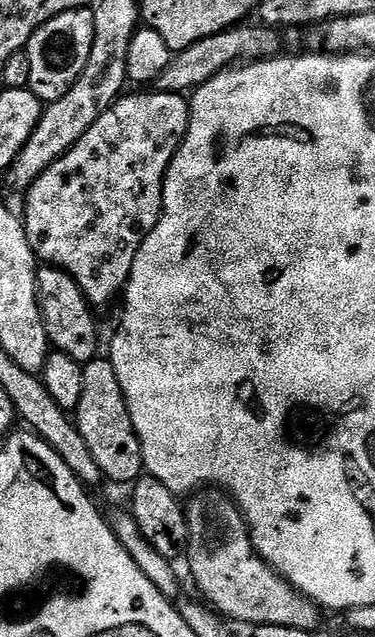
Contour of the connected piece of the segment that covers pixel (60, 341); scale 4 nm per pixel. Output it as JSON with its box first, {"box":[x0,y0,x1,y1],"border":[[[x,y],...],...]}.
{"box":[37,265,98,365],"border":[[[48,265],[38,270],[37,304],[49,342],[56,350],[67,353],[67,357],[82,365],[98,358],[97,319],[93,316],[94,308],[87,301],[83,289],[79,289],[79,285],[66,271]]]}

